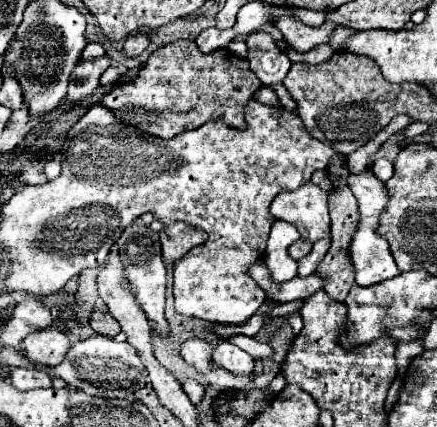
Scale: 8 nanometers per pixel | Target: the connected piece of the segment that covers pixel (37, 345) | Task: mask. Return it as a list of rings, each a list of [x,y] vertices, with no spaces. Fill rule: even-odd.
[[[45,328],[37,334],[27,336],[23,346],[31,362],[39,362],[41,366],[57,366],[57,362],[63,362],[67,350],[71,348],[71,340],[61,330]]]

